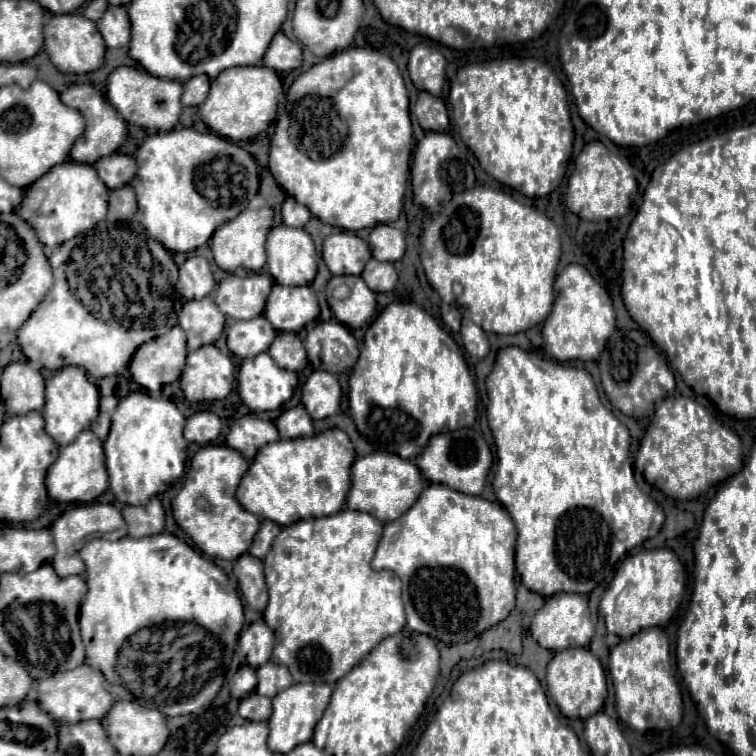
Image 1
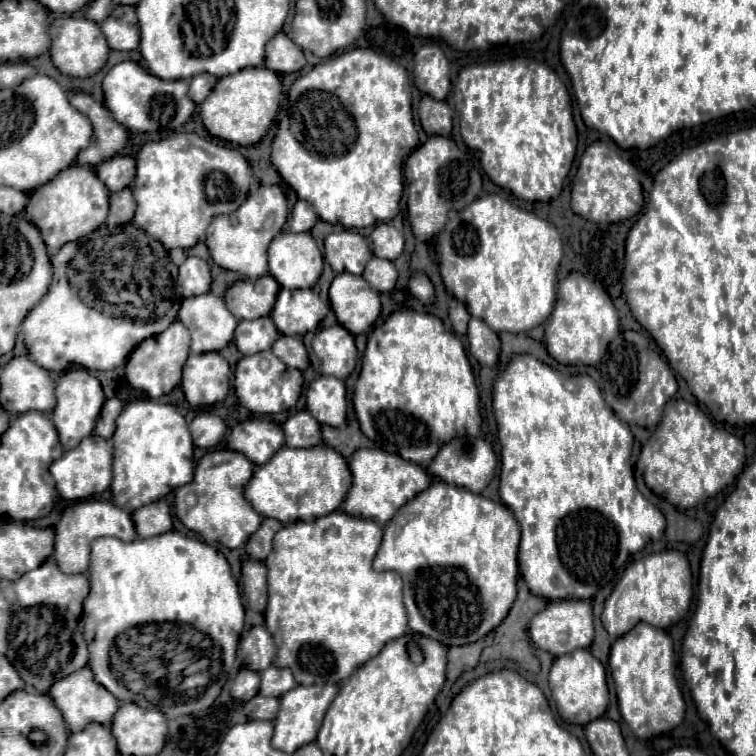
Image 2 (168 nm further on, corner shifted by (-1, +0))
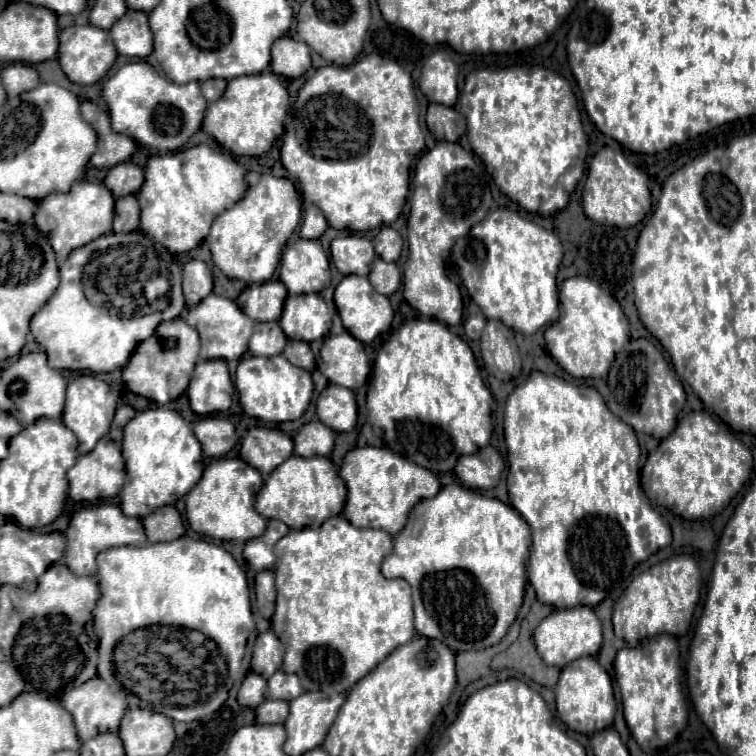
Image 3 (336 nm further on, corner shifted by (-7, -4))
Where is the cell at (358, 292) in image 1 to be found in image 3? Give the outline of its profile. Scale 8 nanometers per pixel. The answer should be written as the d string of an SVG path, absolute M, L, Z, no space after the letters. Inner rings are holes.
M345 276L339 282L339 286L335 288L335 306L337 306L337 312L339 312L347 332L351 332L363 344L371 342L379 334L389 330L391 320L393 320L393 308L391 308L389 298L377 294L373 290L373 286L369 284L367 276Z

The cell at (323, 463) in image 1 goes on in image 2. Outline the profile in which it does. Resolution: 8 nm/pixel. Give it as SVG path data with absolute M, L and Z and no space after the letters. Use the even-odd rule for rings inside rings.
M279 448L279 452L263 466L257 466L253 478L245 488L247 502L261 516L275 518L283 524L305 520L311 522L319 516L335 512L351 488L351 472L341 454L333 448Z

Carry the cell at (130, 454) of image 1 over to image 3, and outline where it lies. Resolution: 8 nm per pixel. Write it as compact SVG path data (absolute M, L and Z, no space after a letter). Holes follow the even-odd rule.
M147 408L123 428L125 484L119 492L125 516L141 518L143 512L175 504L201 478L201 446L191 426L169 408Z

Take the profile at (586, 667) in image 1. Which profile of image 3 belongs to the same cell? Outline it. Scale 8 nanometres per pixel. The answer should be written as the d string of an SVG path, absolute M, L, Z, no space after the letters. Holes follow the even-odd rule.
M593 656L577 658L561 670L559 682L555 688L556 709L559 718L575 732L593 734L603 728L609 728L615 718L615 696L607 670Z

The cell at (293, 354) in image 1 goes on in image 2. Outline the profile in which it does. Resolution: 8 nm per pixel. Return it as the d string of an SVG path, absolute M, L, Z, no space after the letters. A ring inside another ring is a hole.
M279 336L279 340L273 344L273 352L287 368L307 370L309 366L309 356L301 336Z

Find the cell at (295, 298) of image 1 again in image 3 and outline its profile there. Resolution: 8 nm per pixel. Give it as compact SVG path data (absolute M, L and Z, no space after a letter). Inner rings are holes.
M319 294L289 296L279 324L289 340L313 342L329 334L331 312Z

